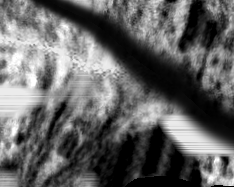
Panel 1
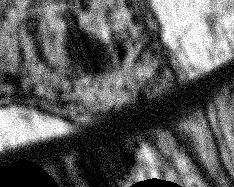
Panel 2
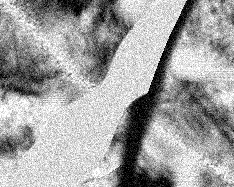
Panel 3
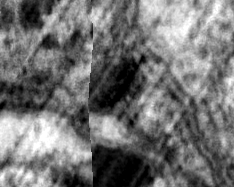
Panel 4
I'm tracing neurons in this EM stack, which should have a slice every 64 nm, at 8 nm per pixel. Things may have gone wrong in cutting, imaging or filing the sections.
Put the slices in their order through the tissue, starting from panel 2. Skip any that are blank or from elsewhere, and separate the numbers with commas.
2, 3, 4, 1

